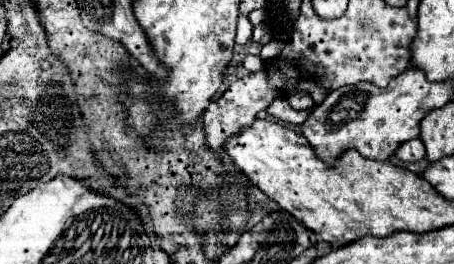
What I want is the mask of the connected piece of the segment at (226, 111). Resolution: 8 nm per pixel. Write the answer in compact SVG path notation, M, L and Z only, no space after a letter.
M265 69L245 75L241 79L237 79L217 101L213 101L205 111L203 111L203 125L205 125L205 135L207 135L207 145L219 153L219 157L223 155L221 145L227 139L227 133L235 133L235 129L243 127L243 125L251 125L251 121L255 119L255 115L261 109L267 109L271 105L273 99L279 97L279 89L271 87L269 83L269 75Z

